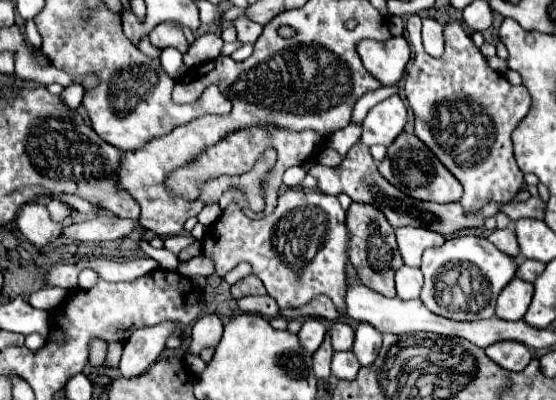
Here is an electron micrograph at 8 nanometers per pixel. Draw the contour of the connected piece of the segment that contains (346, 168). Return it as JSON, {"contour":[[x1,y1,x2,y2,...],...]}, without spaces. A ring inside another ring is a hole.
{"contour":[[357,144,347,152,347,156,343,158,343,162,339,166,329,168,329,166,323,166,319,162,313,162,309,174,317,180,317,188,321,192,325,192,325,194,337,196,337,194,345,192,353,202,365,202,365,204,377,206,385,214,387,222,393,228,399,228,399,226,421,226,421,228,435,230,435,232,439,232,443,236,449,236,449,234,453,234,453,232,457,232,461,228,481,228,483,220,489,218,489,216,495,216,497,208,499,208,499,204,489,204,477,216,469,216,469,214,463,212,459,202,455,202,455,204,437,204,437,202,413,200,407,194,403,194,401,190,397,190,393,184,389,184,381,176,381,172,377,170,375,160,369,154,369,148,367,146,357,146]]}

